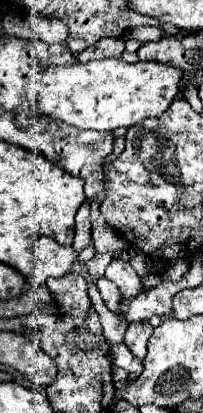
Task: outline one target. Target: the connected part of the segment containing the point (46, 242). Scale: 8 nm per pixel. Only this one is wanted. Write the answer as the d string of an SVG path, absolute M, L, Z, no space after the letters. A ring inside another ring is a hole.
M41 237L37 241L35 271L33 275L27 277L27 285L39 287L39 285L45 285L47 277L63 277L65 273L69 273L75 257L77 255L73 247L59 245L51 237Z

